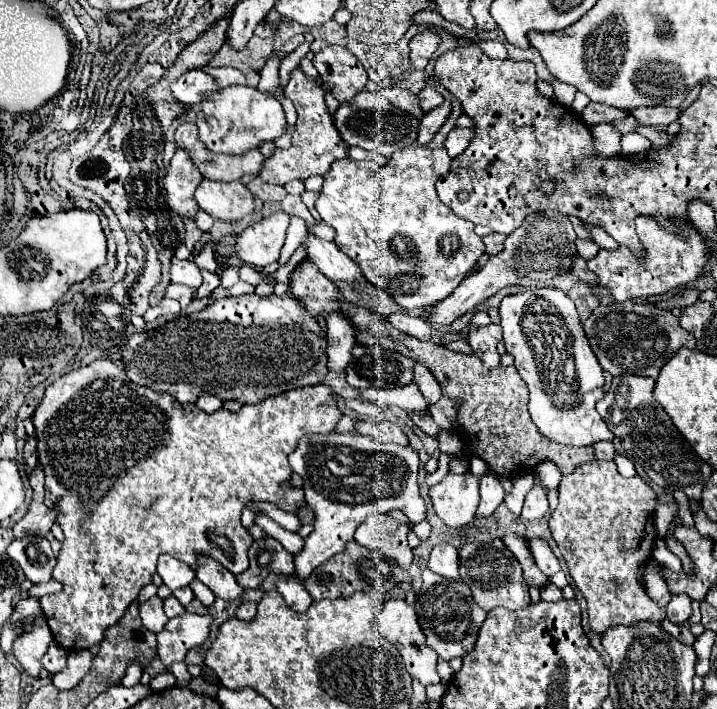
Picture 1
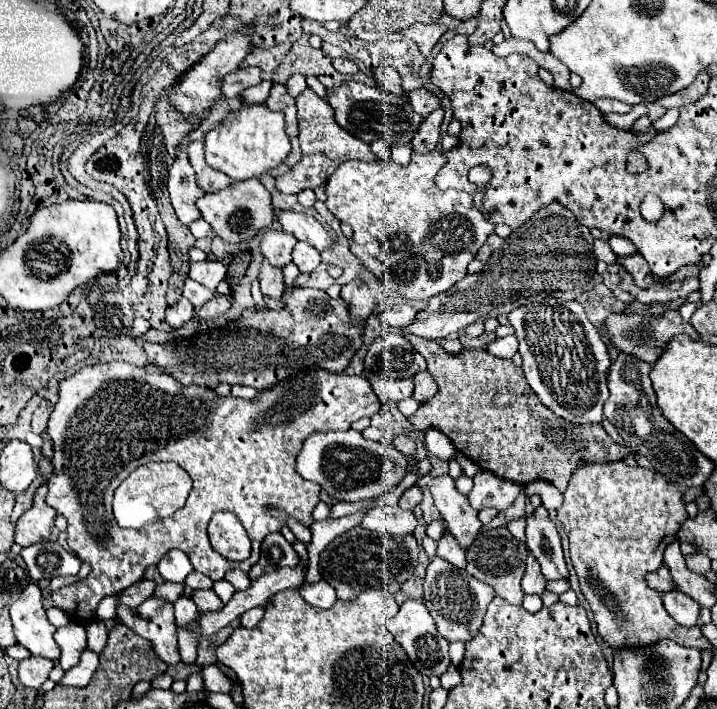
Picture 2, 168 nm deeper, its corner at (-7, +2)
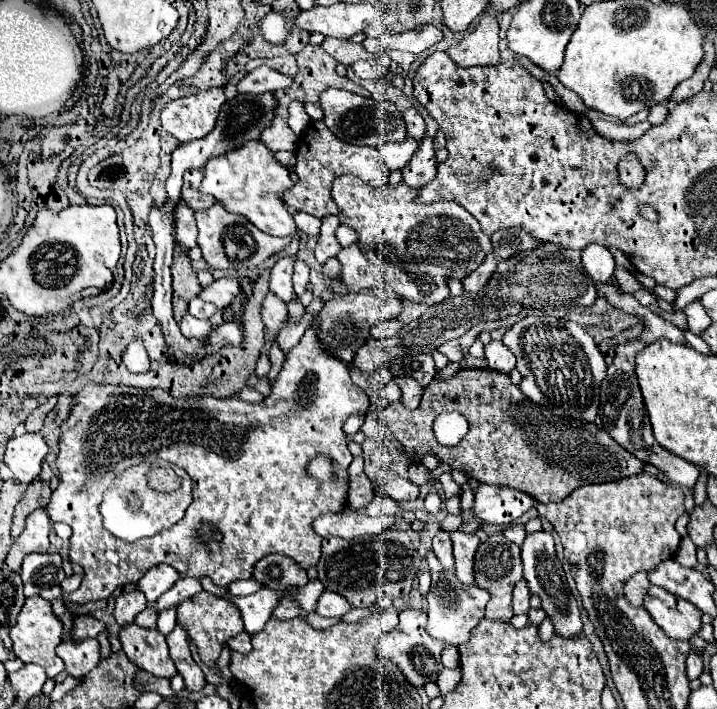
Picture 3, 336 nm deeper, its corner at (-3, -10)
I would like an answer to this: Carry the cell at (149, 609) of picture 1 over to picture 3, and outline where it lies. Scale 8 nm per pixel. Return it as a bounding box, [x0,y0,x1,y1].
[119,624,177,678]

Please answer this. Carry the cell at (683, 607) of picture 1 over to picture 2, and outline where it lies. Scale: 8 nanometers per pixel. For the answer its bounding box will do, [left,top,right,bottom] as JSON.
[663,590,699,628]

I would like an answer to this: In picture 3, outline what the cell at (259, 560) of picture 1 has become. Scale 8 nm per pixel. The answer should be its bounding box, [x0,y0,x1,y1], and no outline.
[253,554,309,590]

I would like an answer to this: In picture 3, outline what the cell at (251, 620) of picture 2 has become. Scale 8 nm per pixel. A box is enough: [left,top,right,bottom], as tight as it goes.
[227,632,251,654]

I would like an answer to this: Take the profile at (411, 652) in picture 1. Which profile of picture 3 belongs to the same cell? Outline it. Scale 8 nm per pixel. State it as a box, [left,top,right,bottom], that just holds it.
[377,610,447,688]

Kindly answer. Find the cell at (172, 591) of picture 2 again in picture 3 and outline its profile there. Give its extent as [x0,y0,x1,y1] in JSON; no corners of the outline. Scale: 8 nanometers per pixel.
[135,604,157,628]

